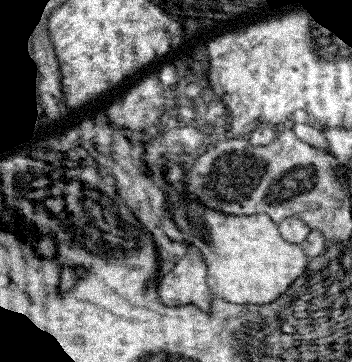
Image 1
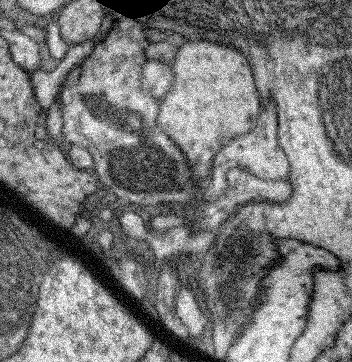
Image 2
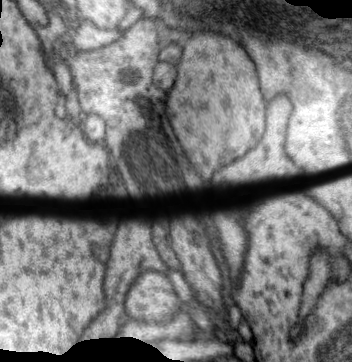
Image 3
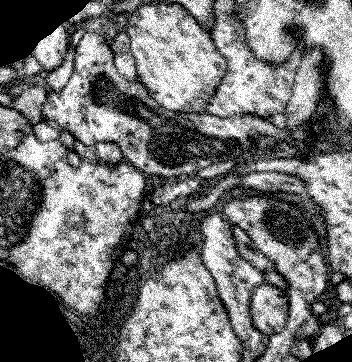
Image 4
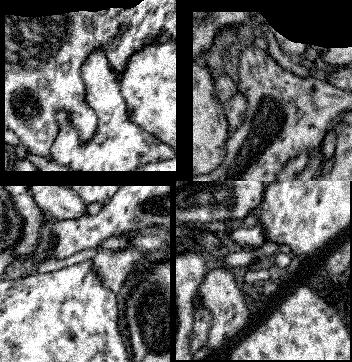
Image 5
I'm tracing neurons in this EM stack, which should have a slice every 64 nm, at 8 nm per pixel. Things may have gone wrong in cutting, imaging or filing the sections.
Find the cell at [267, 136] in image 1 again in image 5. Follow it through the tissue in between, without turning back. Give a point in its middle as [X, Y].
[289, 174]

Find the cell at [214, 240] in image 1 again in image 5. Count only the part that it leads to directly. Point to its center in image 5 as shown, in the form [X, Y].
[166, 98]

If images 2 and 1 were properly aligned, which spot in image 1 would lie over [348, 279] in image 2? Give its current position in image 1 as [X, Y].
[22, 297]

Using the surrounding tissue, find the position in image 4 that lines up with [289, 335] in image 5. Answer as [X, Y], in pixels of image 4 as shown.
[173, 356]

